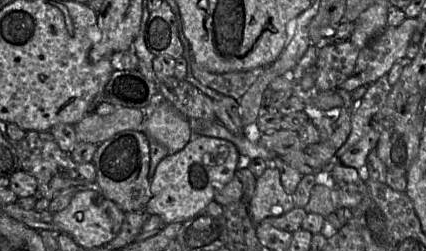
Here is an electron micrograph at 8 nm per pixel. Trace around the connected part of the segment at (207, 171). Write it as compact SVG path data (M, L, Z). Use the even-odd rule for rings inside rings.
M194 135L183 149L168 154L156 167L146 212L158 215L165 224L186 221L214 200L216 192L231 181L242 164L236 146L230 141Z

